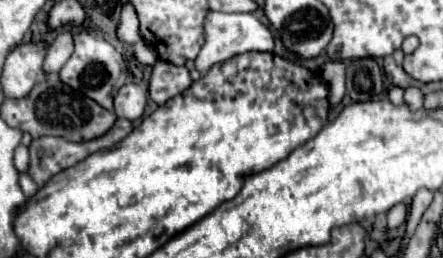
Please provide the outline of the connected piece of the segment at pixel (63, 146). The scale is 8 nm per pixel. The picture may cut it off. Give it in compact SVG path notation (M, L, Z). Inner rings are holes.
M118 119L118 121L114 123L114 127L112 127L108 133L104 133L102 137L90 139L90 141L74 143L74 141L68 141L68 139L64 139L64 137L36 137L36 139L32 139L32 143L30 143L30 147L28 147L28 149L30 149L30 169L28 169L28 175L36 181L38 187L42 187L52 175L60 173L60 171L66 169L66 167L76 165L78 161L82 161L82 159L88 157L90 153L96 153L96 151L106 149L106 147L112 147L114 143L122 141L130 131L132 131L132 123L130 123L130 121L124 121L124 119Z

